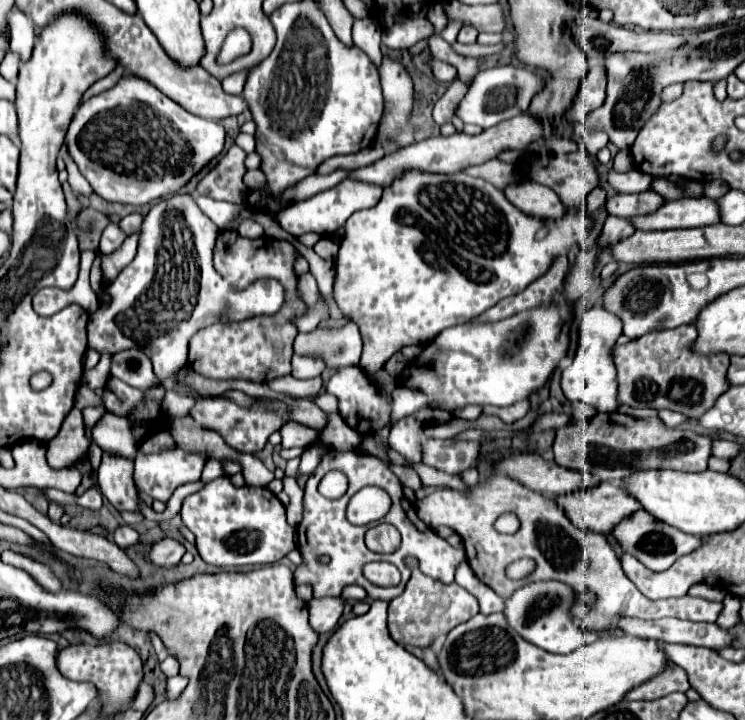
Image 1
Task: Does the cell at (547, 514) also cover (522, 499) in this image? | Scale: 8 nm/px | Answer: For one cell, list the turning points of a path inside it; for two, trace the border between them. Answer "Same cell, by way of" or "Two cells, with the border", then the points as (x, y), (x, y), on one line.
Same cell, by way of (534, 506)

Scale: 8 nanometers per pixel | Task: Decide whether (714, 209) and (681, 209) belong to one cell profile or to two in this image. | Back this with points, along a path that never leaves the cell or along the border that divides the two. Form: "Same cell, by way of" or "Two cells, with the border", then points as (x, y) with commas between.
Same cell, by way of (698, 208)

